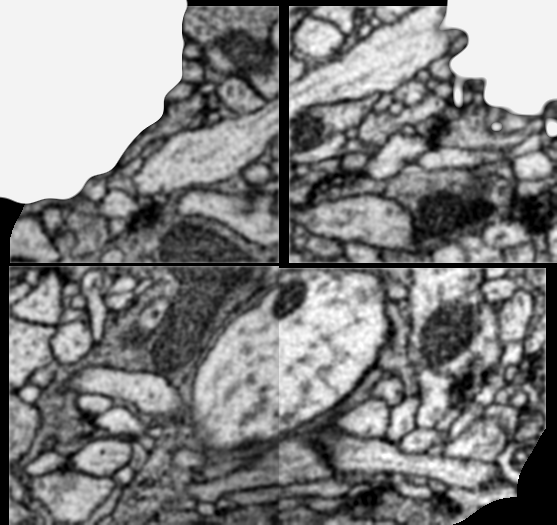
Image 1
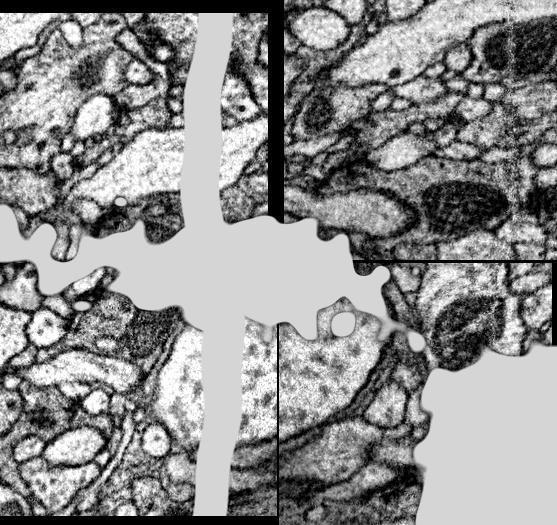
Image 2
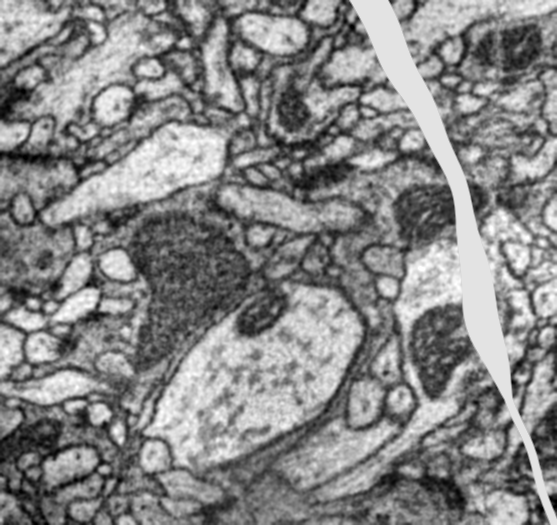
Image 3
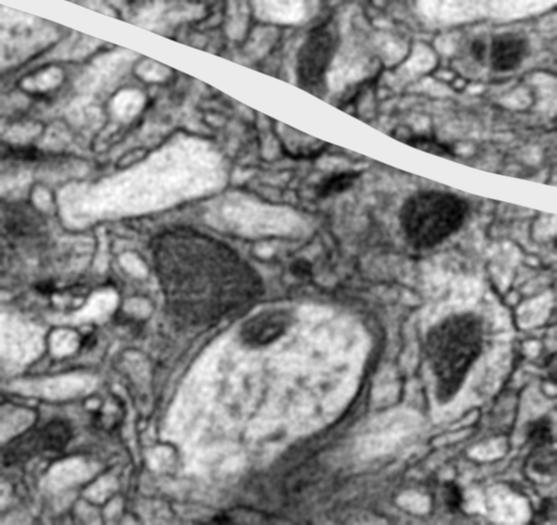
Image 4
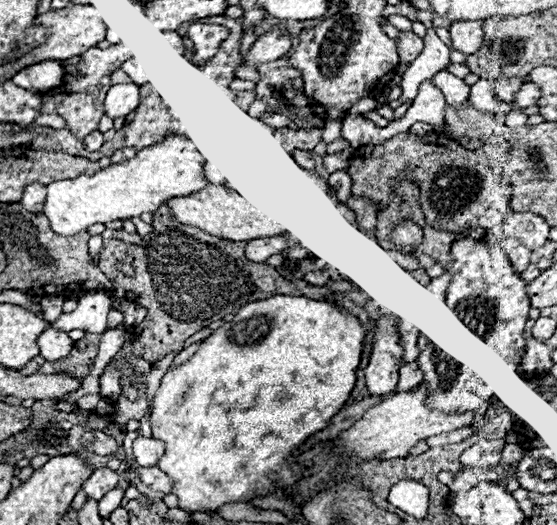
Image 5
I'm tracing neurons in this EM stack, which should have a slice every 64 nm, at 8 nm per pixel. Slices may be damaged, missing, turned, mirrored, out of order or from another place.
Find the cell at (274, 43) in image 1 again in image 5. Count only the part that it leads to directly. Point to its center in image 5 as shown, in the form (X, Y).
(272, 46)

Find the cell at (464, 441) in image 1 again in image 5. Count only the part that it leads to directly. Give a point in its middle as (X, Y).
(484, 454)

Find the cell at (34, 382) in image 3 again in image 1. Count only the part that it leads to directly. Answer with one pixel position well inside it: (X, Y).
(151, 394)

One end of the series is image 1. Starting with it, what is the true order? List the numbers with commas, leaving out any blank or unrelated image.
1, 2, 3, 4, 5

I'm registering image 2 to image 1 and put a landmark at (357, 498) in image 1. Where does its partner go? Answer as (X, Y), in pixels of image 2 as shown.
(377, 494)

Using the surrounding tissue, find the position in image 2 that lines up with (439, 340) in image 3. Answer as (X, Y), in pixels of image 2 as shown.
(460, 334)

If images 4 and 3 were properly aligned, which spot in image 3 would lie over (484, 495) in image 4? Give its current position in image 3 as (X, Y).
(482, 493)

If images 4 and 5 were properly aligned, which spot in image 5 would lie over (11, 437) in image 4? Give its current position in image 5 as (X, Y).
(6, 436)

